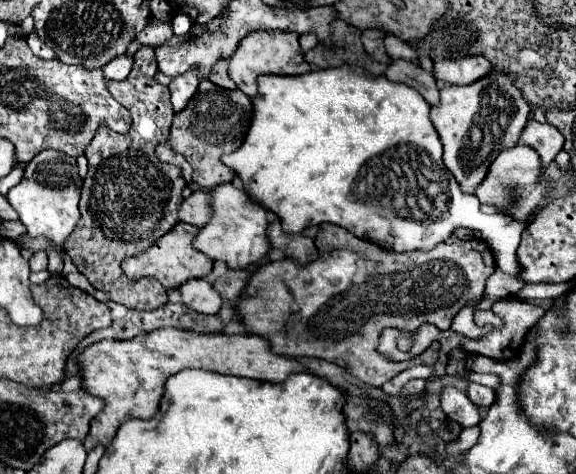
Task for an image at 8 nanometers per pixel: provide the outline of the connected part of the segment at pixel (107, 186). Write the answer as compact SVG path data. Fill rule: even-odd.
M139 47L133 57L133 69L123 81L109 81L109 93L131 111L131 131L125 135L113 133L105 127L97 129L93 141L85 149L89 161L89 173L81 187L81 219L65 243L65 253L71 257L75 267L89 279L95 289L109 295L109 301L121 303L129 309L151 311L167 303L167 291L157 279L133 281L121 271L125 257L143 253L169 233L177 223L177 213L181 207L181 191L187 181L181 177L177 165L163 163L155 147L169 141L169 127L173 123L173 109L169 101L167 87L153 81L157 73L157 61L153 47ZM149 153L151 153L151 185L149 185ZM149 191L151 191L151 219L149 219Z

